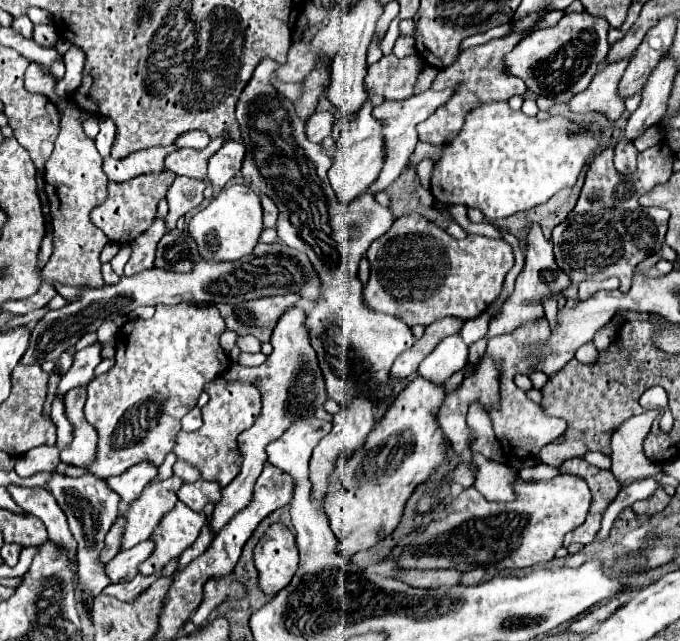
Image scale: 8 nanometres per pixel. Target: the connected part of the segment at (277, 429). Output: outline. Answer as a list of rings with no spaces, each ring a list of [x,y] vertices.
[[[301,308],[287,310],[281,316],[281,322],[277,322],[273,336],[271,336],[271,346],[273,352],[267,356],[267,360],[259,368],[245,368],[239,364],[233,364],[223,376],[225,378],[241,378],[251,382],[253,386],[259,388],[261,392],[261,412],[255,420],[255,424],[239,434],[239,450],[241,450],[241,470],[235,476],[235,480],[223,488],[223,498],[217,502],[213,520],[211,520],[211,530],[217,534],[233,514],[243,510],[249,504],[249,498],[253,494],[253,486],[257,480],[257,474],[261,474],[263,464],[267,462],[265,448],[271,440],[277,440],[291,424],[293,420],[301,418],[311,418],[319,406],[327,400],[325,394],[325,382],[321,368],[317,364],[315,350],[309,344],[307,330],[303,328],[305,312]]]

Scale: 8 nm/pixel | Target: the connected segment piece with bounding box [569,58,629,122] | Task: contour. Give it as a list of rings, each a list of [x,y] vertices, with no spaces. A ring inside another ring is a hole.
[[[629,58],[619,60],[615,64],[605,64],[591,80],[589,88],[579,92],[571,102],[569,110],[577,114],[587,114],[587,112],[599,112],[603,114],[609,122],[617,122],[619,116],[625,110],[625,102],[617,94],[619,80],[629,64]]]

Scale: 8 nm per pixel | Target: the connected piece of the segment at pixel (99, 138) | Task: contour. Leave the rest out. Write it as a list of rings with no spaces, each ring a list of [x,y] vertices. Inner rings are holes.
[[[100,117],[99,118],[99,128],[100,131],[95,138],[95,146],[99,150],[99,154],[106,158],[109,156],[109,148],[115,140],[116,126],[113,126],[113,122],[109,118]]]

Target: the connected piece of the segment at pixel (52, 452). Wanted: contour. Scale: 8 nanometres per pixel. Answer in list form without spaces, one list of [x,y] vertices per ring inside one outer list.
[[[39,446],[15,458],[14,470],[19,476],[33,476],[35,472],[53,472],[59,464],[57,446]]]

